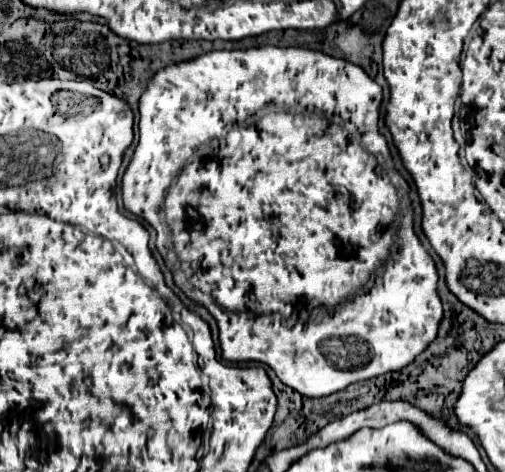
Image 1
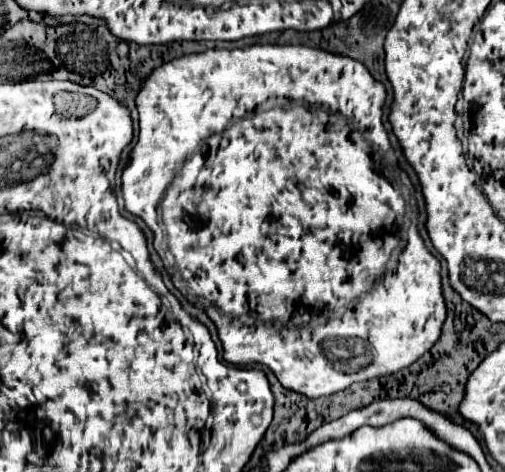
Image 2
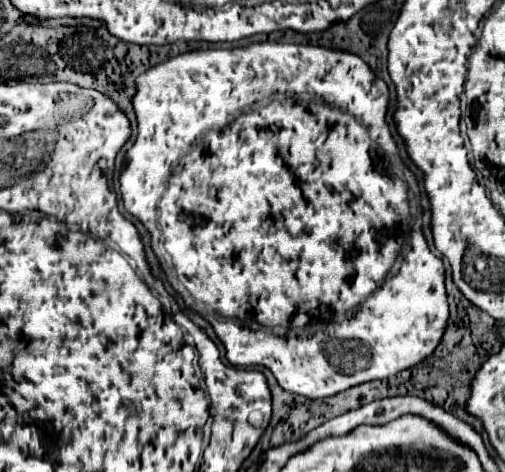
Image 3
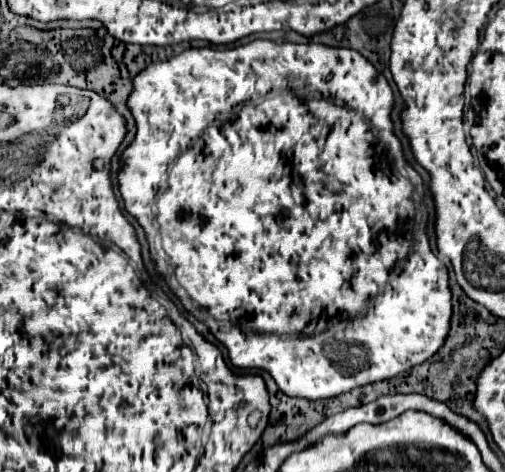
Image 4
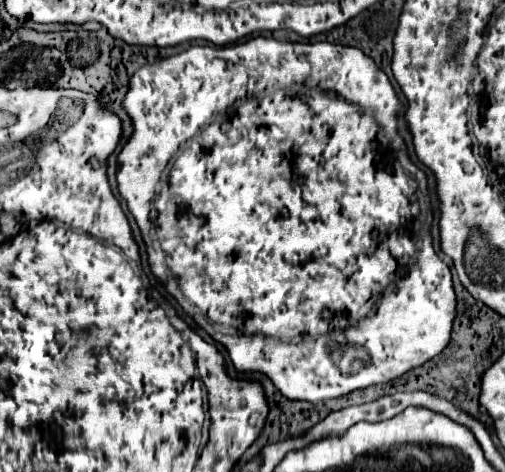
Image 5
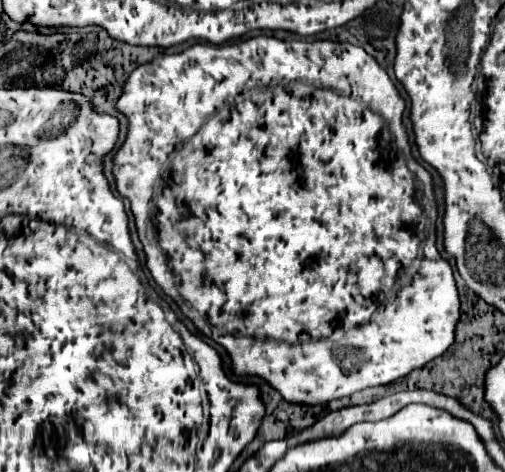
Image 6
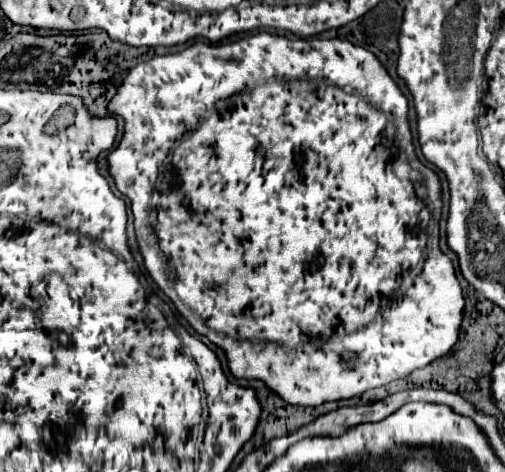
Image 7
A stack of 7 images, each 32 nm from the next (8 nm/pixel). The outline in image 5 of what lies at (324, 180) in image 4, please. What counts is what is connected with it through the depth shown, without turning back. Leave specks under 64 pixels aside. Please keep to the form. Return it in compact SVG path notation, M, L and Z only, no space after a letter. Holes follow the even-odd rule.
M258 36L258 38L252 38L252 40L248 40L248 42L242 42L242 44L229 44L229 45L224 45L224 46L215 46L215 45L212 45L212 47L211 47L211 46L210 46L210 45L206 45L206 46L199 46L199 45L194 45L194 46L191 46L191 47L190 47L190 48L188 48L188 50L184 50L184 52L180 52L180 54L176 54L176 56L168 56L168 58L160 58L160 60L156 60L156 62L154 62L154 64L146 64L146 66L142 66L142 68L140 68L140 70L136 70L136 72L134 72L134 74L132 74L132 76L130 76L130 86L128 86L128 92L126 92L126 96L124 96L124 100L122 100L122 108L124 108L124 110L126 110L126 112L128 112L128 116L130 116L130 118L132 118L132 126L134 126L134 132L132 132L132 136L130 136L130 138L128 138L128 142L126 142L126 144L124 144L124 148L122 148L122 150L120 150L120 154L118 154L118 172L116 172L116 180L118 180L118 192L120 192L120 196L122 196L122 198L124 198L124 200L126 200L126 202L128 202L128 208L130 208L130 212L132 212L132 216L134 216L134 218L136 218L136 224L138 224L138 226L140 226L140 232L142 232L142 240L144 240L144 244L146 244L146 248L148 248L148 262L150 262L150 270L152 270L152 274L154 274L154 276L160 276L160 272L158 272L158 270L160 270L160 268L162 268L162 266L166 266L166 270L168 270L168 274L174 274L174 278L176 278L176 282L178 282L178 286L180 286L180 292L182 292L182 294L184 294L184 298L186 298L186 300L188 300L188 302L190 302L190 304L192 304L192 306L196 306L196 308L198 308L198 312L200 312L200 316L204 316L204 320L196 320L196 322L198 322L198 324L200 324L200 326L202 326L202 328L204 328L204 330L206 330L206 332L208 332L208 334L210 334L210 336L212 336L212 338L214 338L214 340L216 340L216 342L220 342L220 344L222 344L222 346L226 346L226 350L228 350L228 354L230 354L230 360L232 360L232 364L234 364L234 368L236 368L236 370L238 370L238 372L260 372L260 374L264 374L264 376L268 376L268 378L270 378L270 380L272 380L272 382L274 382L274 386L276 386L276 388L278 388L278 390L280 390L280 392L282 392L282 394L284 394L284 396L286 396L286 398L288 398L288 400L306 400L306 402L322 402L322 400L330 400L330 398L340 398L340 396L346 396L346 394L350 394L350 392L354 392L354 390L360 390L360 388L368 388L368 386L374 386L374 384L384 384L384 382L390 382L390 380L396 380L396 378L400 378L400 376L402 376L402 374L406 374L406 372L410 372L410 370L414 370L414 368L418 368L418 366L422 366L422 364L424 364L424 362L428 362L428 360L432 360L432 358L434 358L434 356L438 356L438 354L440 354L440 352L442 352L442 350L444 350L444 348L446 348L446 344L448 344L448 340L450 340L450 332L452 332L452 320L454 320L454 318L456 318L456 294L454 294L454 284L452 284L452 274L450 274L450 268L448 268L448 264L446 264L446 262L442 262L442 260L440 260L440 258L438 258L438 256L436 256L436 252L435 252L435 250L434 250L434 248L433 248L433 246L432 246L432 237L431 237L431 235L430 235L430 231L429 231L429 228L428 228L428 224L427 224L427 222L425 222L425 226L424 226L424 227L423 227L423 228L422 228L422 224L423 224L423 223L422 223L422 217L424 217L424 219L425 219L425 220L426 220L426 221L429 221L429 226L430 226L430 223L431 223L431 222L432 222L432 220L433 220L433 213L432 213L432 210L431 210L431 208L430 208L430 201L429 201L429 200L430 200L430 194L429 194L429 191L428 191L428 188L429 188L429 187L428 187L428 182L427 182L427 178L426 178L426 175L425 175L425 174L424 174L424 172L422 172L422 171L421 171L421 170L420 170L420 169L419 169L419 168L418 168L418 167L417 167L417 166L416 166L416 165L415 165L415 164L414 164L414 163L413 163L413 162L412 162L412 161L411 161L411 160L410 160L410 159L409 159L409 157L408 157L408 153L407 153L407 152L408 152L408 150L406 150L406 144L404 144L404 138L402 138L402 136L400 136L400 134L398 134L398 110L400 110L400 100L398 100L398 96L396 96L396 90L394 90L394 86L392 86L392 84L390 84L390 80L388 80L388 76L386 76L386 74L384 74L384 70L380 70L380 68L378 68L378 66L376 66L376 62L374 62L374 60L372 60L372 58L370 58L370 56L366 56L366 54L364 54L364 52L362 52L362 50L360 50L360 48L354 48L354 46L342 46L342 44L330 44L330 42L314 42L314 44L304 44L304 42L278 42L278 40L274 40L274 38L264 38L264 36ZM280 78L294 78L294 80L290 80L290 82L292 82L292 86L288 86L288 88L278 88L278 86L276 86L276 84L278 84L278 80L280 80ZM346 96L368 96L368 98L362 98L362 102L348 102L348 100L346 100ZM412 256L414 256L414 260L416 260L416 262L414 262L414 266L412 266L412 268L410 268L410 270L408 270L408 274L406 274L406 276L404 276L404 278L400 278L400 276L398 276L398 280L396 280L396 274L398 274L398 272L400 272L400 270L402 270L402 272L404 272L404 270L406 270L406 266L404 266L404 264L408 264L408 262L410 262L410 260L412 260ZM218 326L230 326L230 328L232 328L232 330L236 330L236 332L234 332L234 334L220 334L220 332L218 332L218 330L216 330L216 328L218 328ZM346 350L350 350L350 368L348 368L348 366L346 366L346 364L344 364L344 360L342 360L342 358L344 358L344 354L346 354Z

